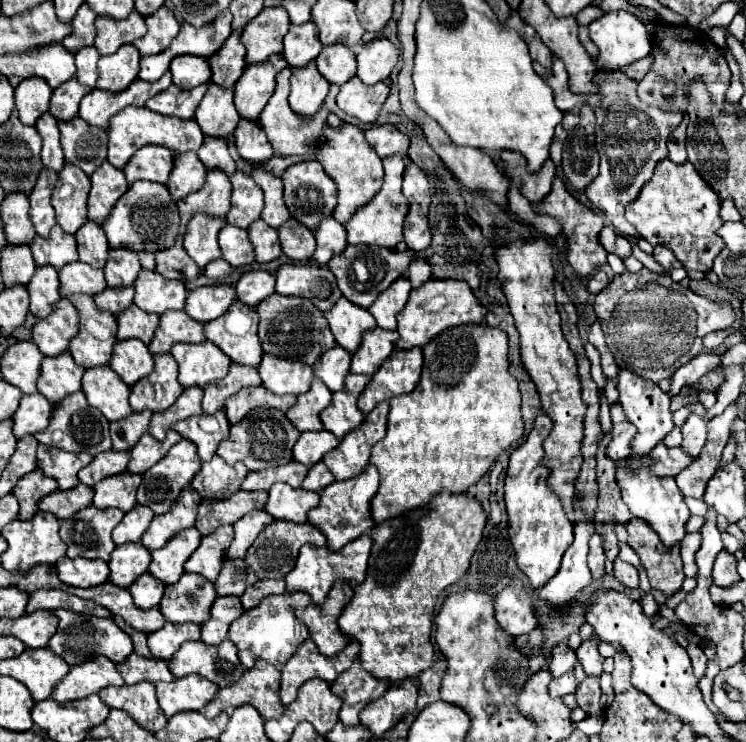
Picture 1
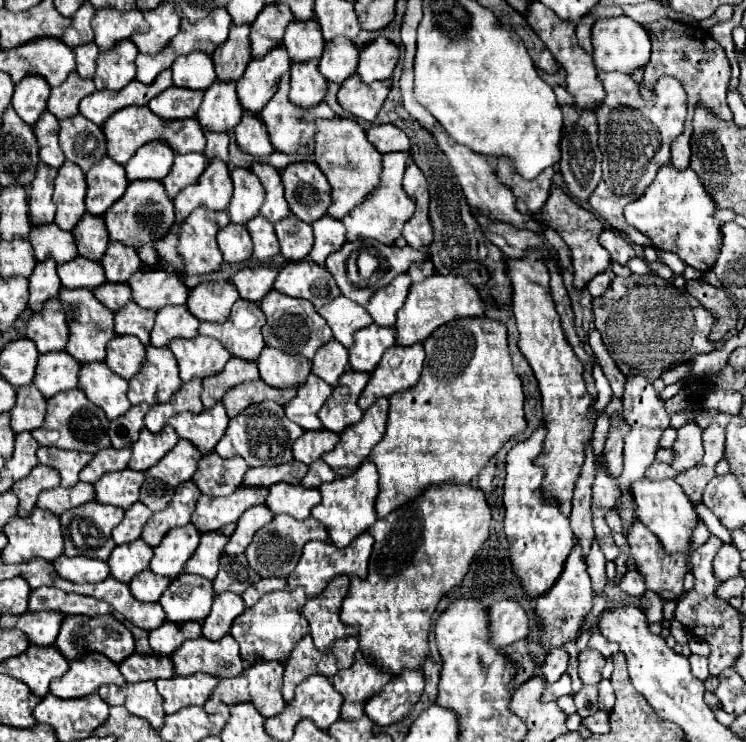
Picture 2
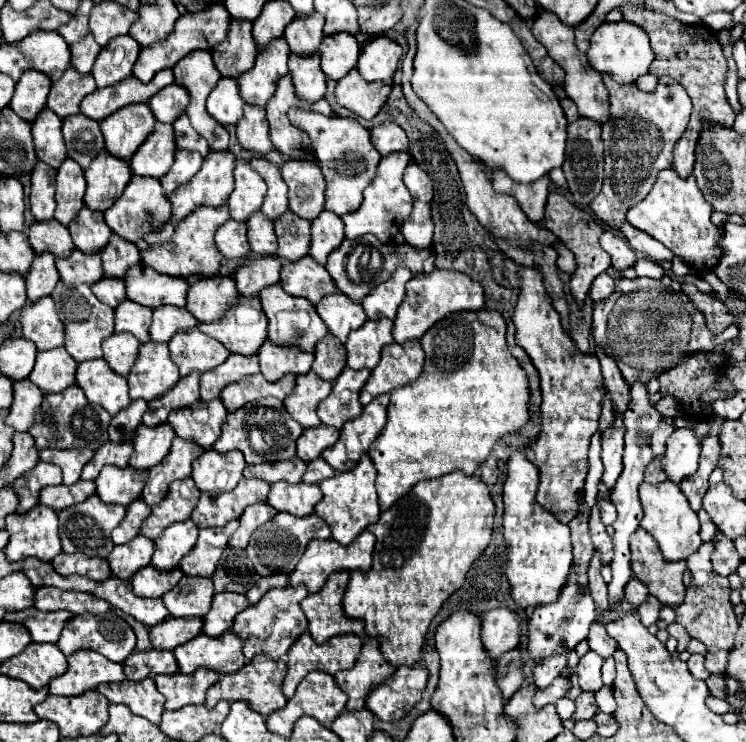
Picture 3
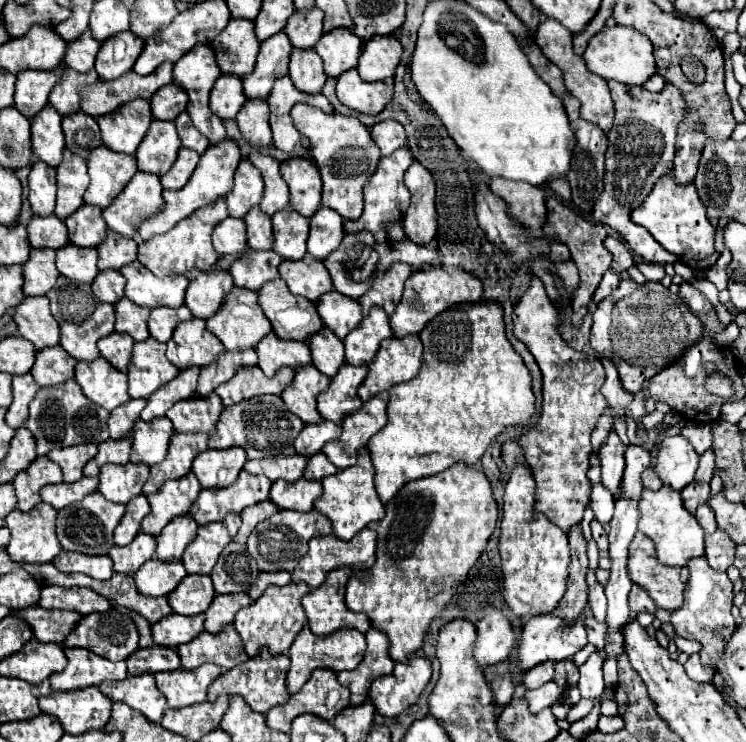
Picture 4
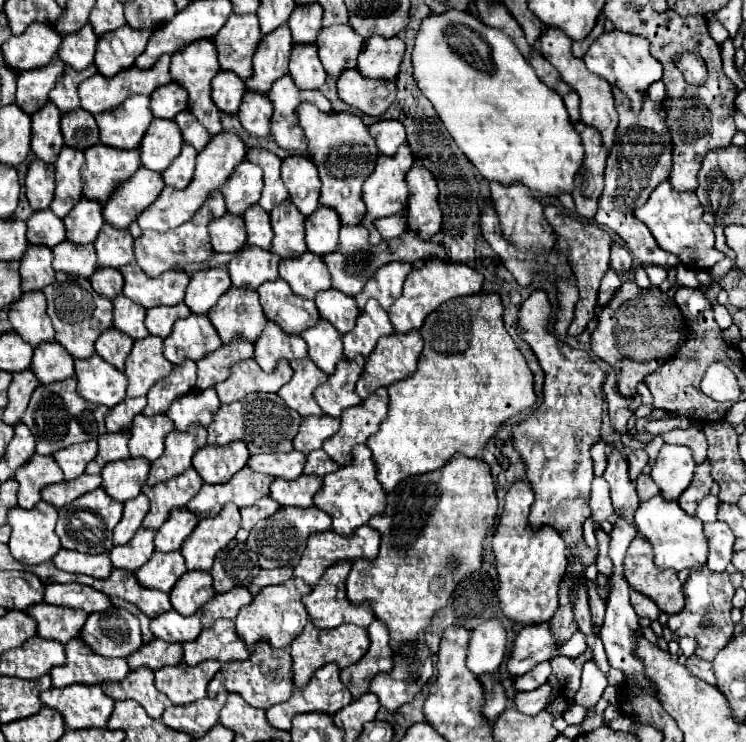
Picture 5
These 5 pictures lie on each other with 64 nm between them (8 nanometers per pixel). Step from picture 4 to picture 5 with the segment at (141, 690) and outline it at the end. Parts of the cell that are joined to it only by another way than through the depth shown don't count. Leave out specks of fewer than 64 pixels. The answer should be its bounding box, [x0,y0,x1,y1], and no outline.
[100,668,168,718]

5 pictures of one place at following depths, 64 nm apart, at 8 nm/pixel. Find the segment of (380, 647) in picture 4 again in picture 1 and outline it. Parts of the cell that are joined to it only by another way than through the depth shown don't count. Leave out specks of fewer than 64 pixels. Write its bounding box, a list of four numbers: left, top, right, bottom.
[332,660,390,726]

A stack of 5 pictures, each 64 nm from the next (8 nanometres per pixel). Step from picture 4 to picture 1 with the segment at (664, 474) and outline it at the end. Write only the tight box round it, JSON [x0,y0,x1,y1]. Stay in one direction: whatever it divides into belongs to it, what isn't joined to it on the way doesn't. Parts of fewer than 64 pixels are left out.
[682,414,708,460]

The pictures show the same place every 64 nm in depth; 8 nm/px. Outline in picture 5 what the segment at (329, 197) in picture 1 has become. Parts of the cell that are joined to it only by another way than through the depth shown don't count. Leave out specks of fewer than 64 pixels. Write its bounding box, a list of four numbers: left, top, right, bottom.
[282,156,320,216]

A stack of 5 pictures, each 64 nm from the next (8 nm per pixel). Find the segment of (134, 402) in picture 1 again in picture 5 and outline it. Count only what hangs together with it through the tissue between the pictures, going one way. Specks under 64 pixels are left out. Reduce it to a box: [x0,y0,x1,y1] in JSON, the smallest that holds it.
[124,334,174,398]

